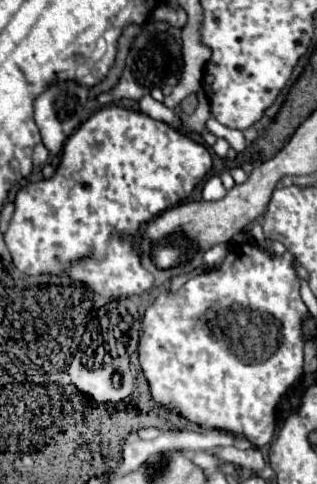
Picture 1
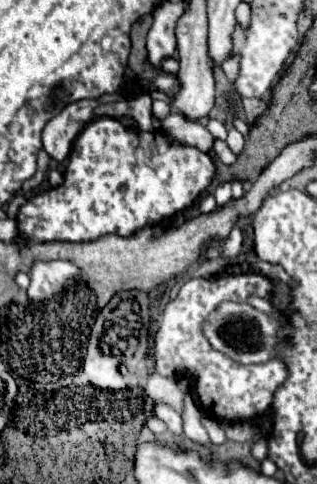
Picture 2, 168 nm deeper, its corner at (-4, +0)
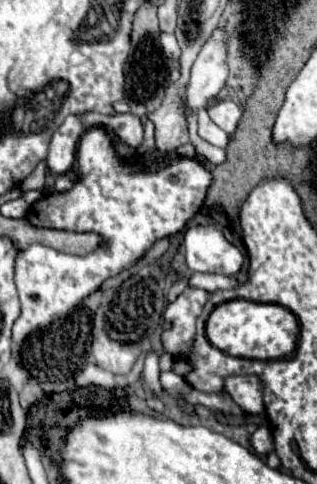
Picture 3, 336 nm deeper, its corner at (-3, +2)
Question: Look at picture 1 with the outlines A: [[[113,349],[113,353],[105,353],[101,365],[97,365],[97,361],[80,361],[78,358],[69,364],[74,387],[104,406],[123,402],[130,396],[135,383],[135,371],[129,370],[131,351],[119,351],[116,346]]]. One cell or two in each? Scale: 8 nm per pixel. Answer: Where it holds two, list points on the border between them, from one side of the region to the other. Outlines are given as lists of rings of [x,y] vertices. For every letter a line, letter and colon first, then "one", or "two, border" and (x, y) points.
A: one

